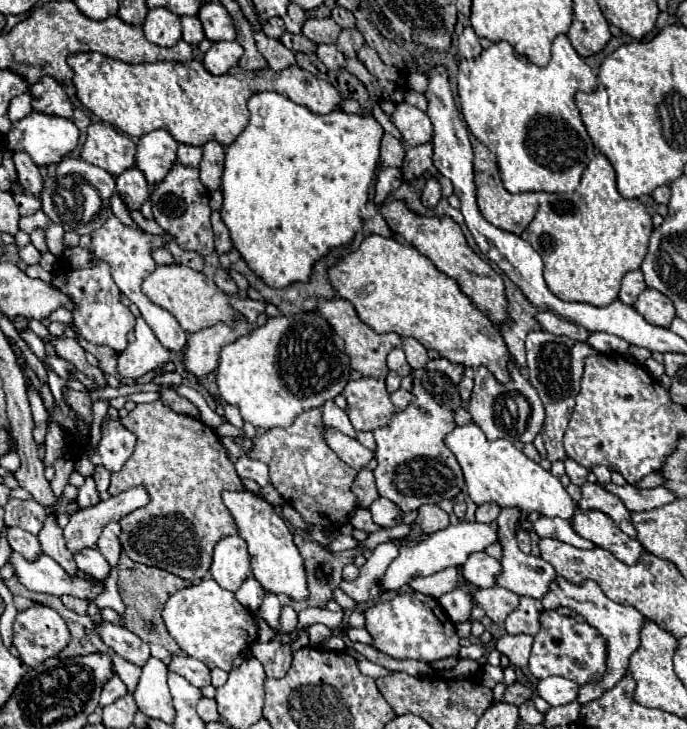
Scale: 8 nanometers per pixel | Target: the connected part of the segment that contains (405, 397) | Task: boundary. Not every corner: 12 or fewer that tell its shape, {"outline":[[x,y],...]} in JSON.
{"outline":[[396,390],[390,394],[396,410],[404,410],[412,400],[406,390]]}

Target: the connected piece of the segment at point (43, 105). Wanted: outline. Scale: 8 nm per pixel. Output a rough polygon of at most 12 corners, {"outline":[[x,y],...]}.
{"outline":[[54,78],[30,86],[34,112],[72,118],[72,102]]}

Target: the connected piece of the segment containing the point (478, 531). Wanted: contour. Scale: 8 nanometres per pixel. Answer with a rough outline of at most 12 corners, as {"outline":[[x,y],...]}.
{"outline":[[460,522],[398,548],[384,590],[462,566],[496,542],[496,524]]}

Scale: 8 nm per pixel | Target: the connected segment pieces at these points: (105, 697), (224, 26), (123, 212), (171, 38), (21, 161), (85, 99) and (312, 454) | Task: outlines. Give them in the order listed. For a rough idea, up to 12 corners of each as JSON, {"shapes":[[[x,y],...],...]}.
{"shapes":[[[118,676],[104,684],[100,694],[100,708],[124,696],[124,682]],[[220,2],[202,4],[198,18],[210,42],[236,38]],[[112,196],[114,216],[130,228],[140,228],[128,214],[120,196]],[[164,8],[150,10],[142,28],[158,46],[182,36],[180,18]],[[14,152],[20,188],[40,198],[44,186],[38,166]],[[196,59],[68,64],[78,100],[132,138],[230,146],[248,98],[274,90],[314,114],[342,104],[300,66],[214,76]],[[320,408],[258,432],[248,456],[306,524],[338,530],[358,472]]]}

